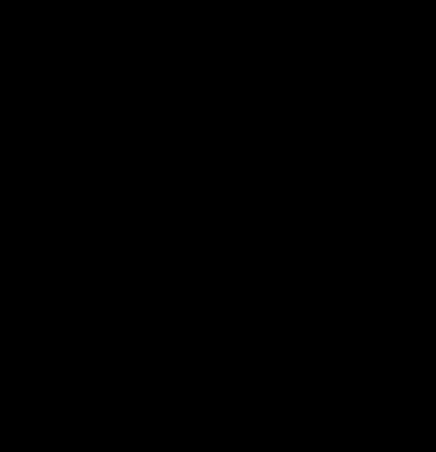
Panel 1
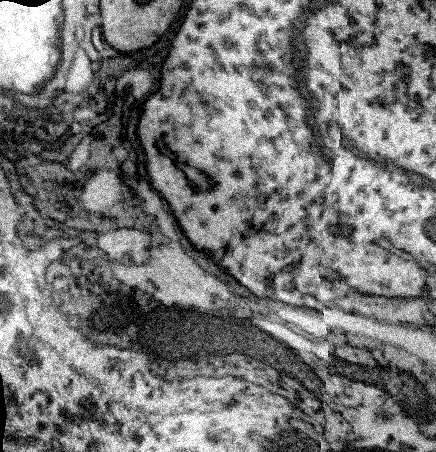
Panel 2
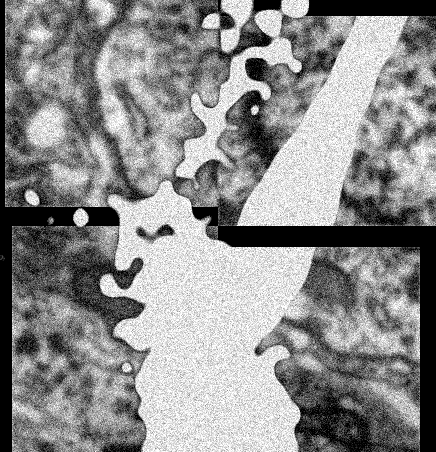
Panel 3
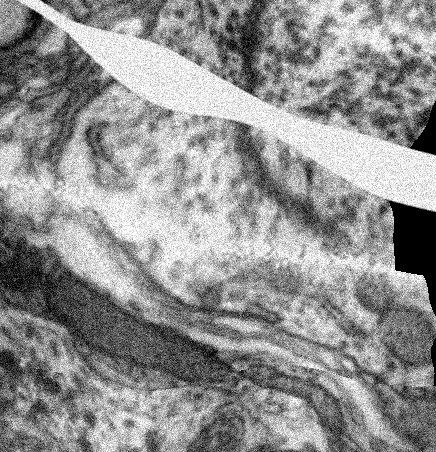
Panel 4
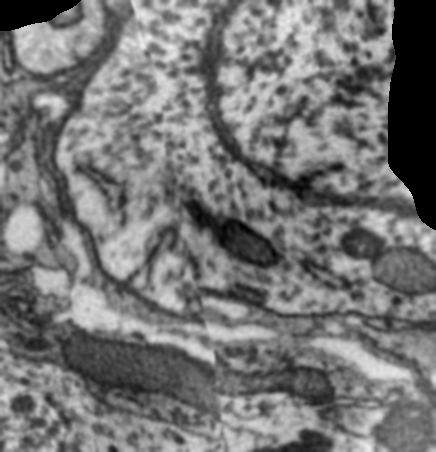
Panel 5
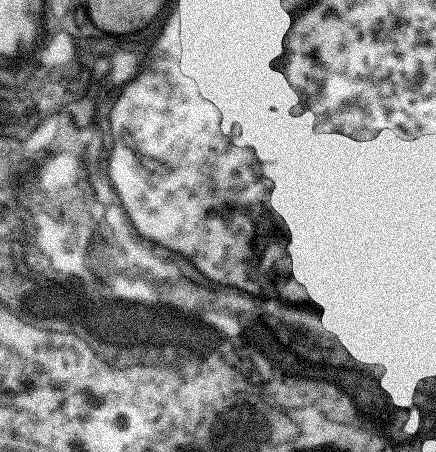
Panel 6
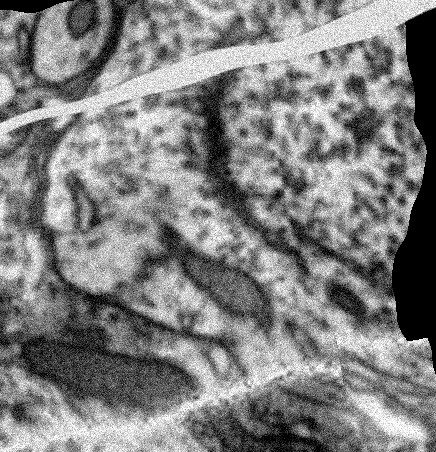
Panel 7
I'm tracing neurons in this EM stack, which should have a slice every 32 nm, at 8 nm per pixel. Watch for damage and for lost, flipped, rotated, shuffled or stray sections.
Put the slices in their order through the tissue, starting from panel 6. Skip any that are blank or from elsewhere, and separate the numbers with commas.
6, 2, 4, 5, 3, 7

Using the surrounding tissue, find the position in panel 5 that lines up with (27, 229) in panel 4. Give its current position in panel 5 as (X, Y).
(52, 306)

